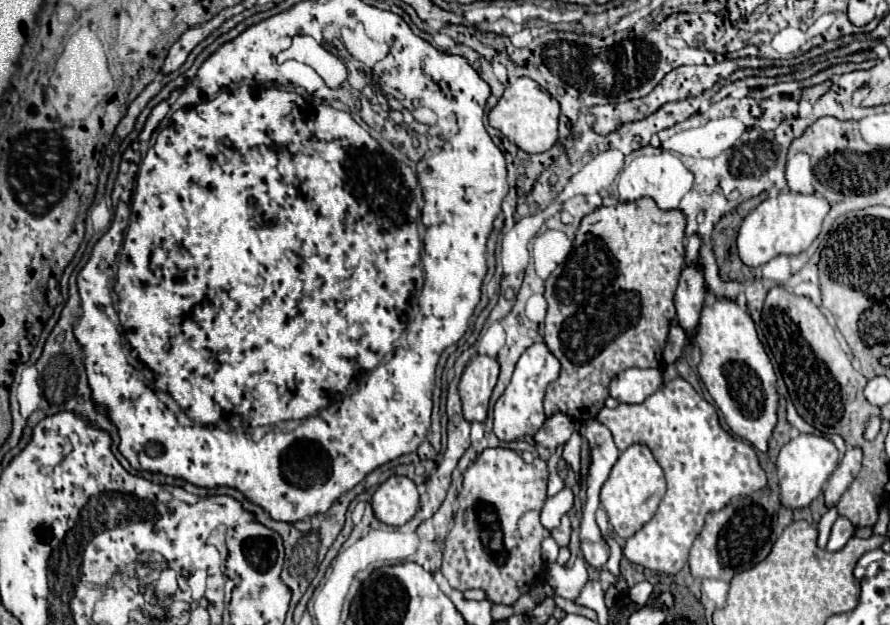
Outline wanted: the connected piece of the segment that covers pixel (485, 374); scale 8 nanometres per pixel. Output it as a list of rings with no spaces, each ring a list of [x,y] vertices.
[[[475,356],[465,368],[459,382],[459,396],[463,404],[463,416],[469,422],[483,422],[487,418],[487,406],[495,388],[499,364],[489,356]]]

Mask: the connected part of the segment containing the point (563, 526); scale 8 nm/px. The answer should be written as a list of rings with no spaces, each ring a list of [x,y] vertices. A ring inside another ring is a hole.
[[[569,516],[561,518],[561,524],[557,528],[551,530],[551,536],[555,538],[555,542],[559,546],[567,546],[569,544],[569,536],[571,536],[571,524],[569,524]]]

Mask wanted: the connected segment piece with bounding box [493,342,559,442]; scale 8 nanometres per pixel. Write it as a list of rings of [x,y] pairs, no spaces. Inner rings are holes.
[[[537,342],[525,350],[525,354],[519,358],[513,378],[509,386],[505,388],[503,396],[495,402],[493,408],[493,432],[499,440],[511,442],[519,440],[529,432],[537,432],[541,424],[545,422],[545,412],[543,412],[543,396],[547,384],[551,384],[559,376],[559,362],[553,358],[553,354],[547,350],[543,342]]]

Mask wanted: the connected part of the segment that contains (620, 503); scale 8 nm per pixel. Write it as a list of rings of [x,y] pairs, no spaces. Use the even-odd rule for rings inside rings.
[[[641,444],[629,446],[621,454],[621,460],[617,460],[607,482],[601,488],[601,504],[609,516],[615,534],[621,538],[631,538],[637,530],[641,530],[657,512],[657,506],[663,496],[665,496],[663,470],[655,462],[651,450]]]

